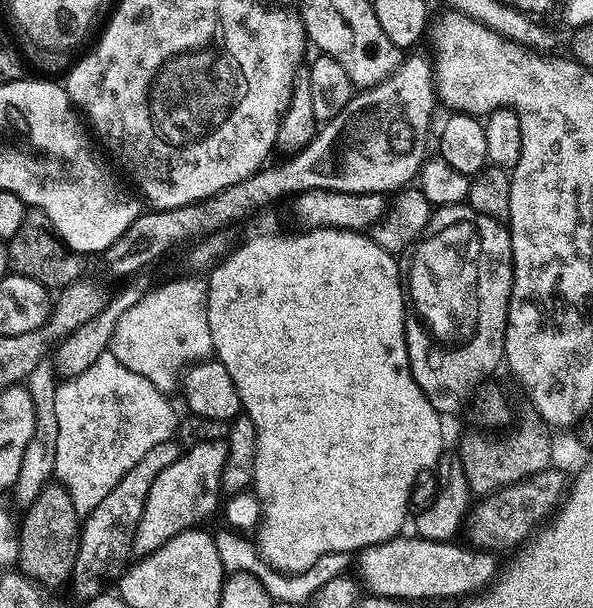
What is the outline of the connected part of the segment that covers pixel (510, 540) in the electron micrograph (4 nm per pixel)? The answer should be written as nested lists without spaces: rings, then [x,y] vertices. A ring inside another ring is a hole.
[[[550,467],[524,478],[523,481],[506,484],[476,500],[465,518],[466,544],[479,551],[514,550],[535,531],[537,524],[548,516],[552,507],[560,502],[565,491],[563,479],[565,477],[562,472]]]

